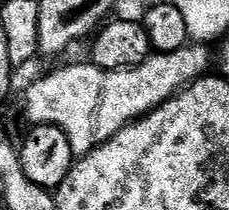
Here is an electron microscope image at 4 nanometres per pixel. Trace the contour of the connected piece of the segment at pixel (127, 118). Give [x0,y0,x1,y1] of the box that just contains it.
[25,43,210,158]

